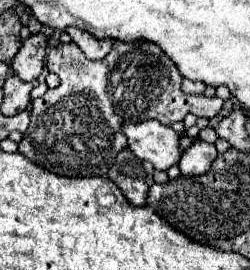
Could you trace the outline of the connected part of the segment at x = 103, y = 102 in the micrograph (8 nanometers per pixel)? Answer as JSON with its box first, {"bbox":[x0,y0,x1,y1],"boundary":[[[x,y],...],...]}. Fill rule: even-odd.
{"bbox":[18,42,224,176],"boundary":[[[74,42],[70,44],[56,44],[48,50],[46,66],[60,78],[60,86],[48,90],[42,98],[32,102],[32,122],[28,132],[22,136],[18,144],[18,152],[30,158],[34,164],[42,166],[48,172],[60,176],[106,176],[108,168],[114,164],[116,154],[126,146],[124,134],[120,128],[130,122],[138,120],[158,120],[162,124],[172,124],[184,120],[188,112],[196,114],[198,118],[214,118],[220,110],[224,100],[222,98],[206,98],[206,96],[190,96],[180,90],[182,76],[176,72],[176,66],[156,44],[148,42],[114,42],[112,52],[104,60],[88,60]]]}

